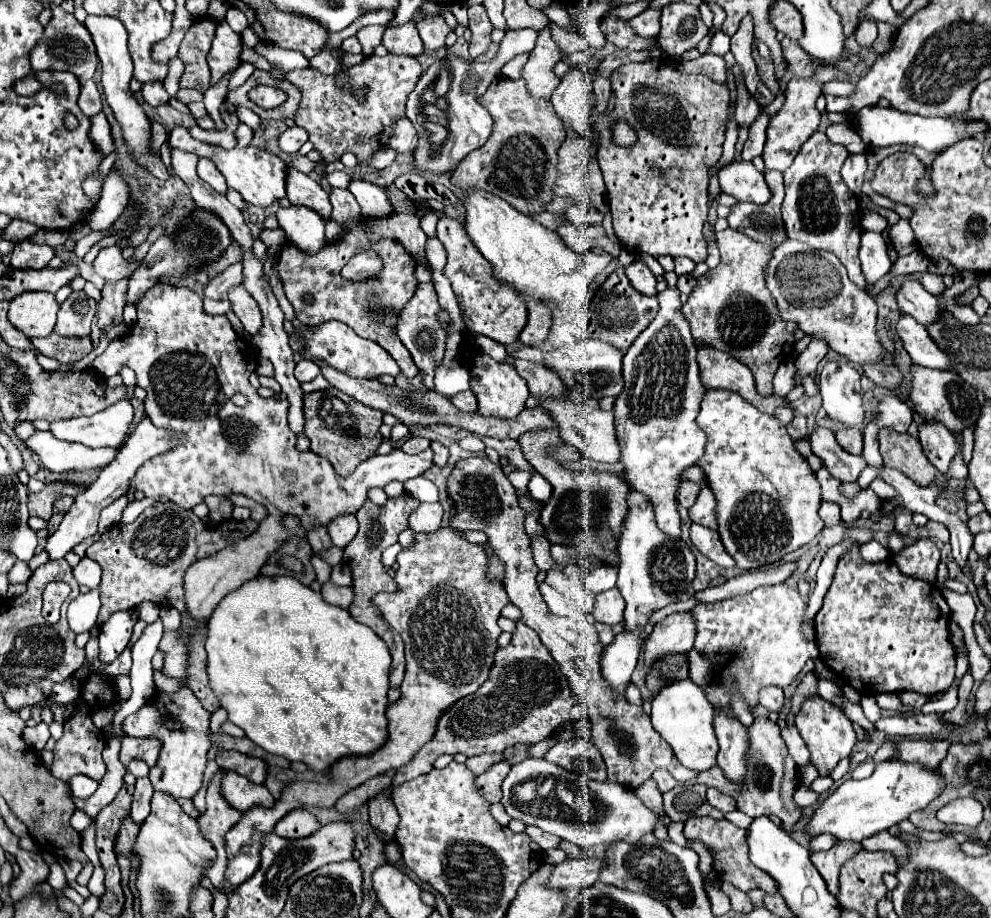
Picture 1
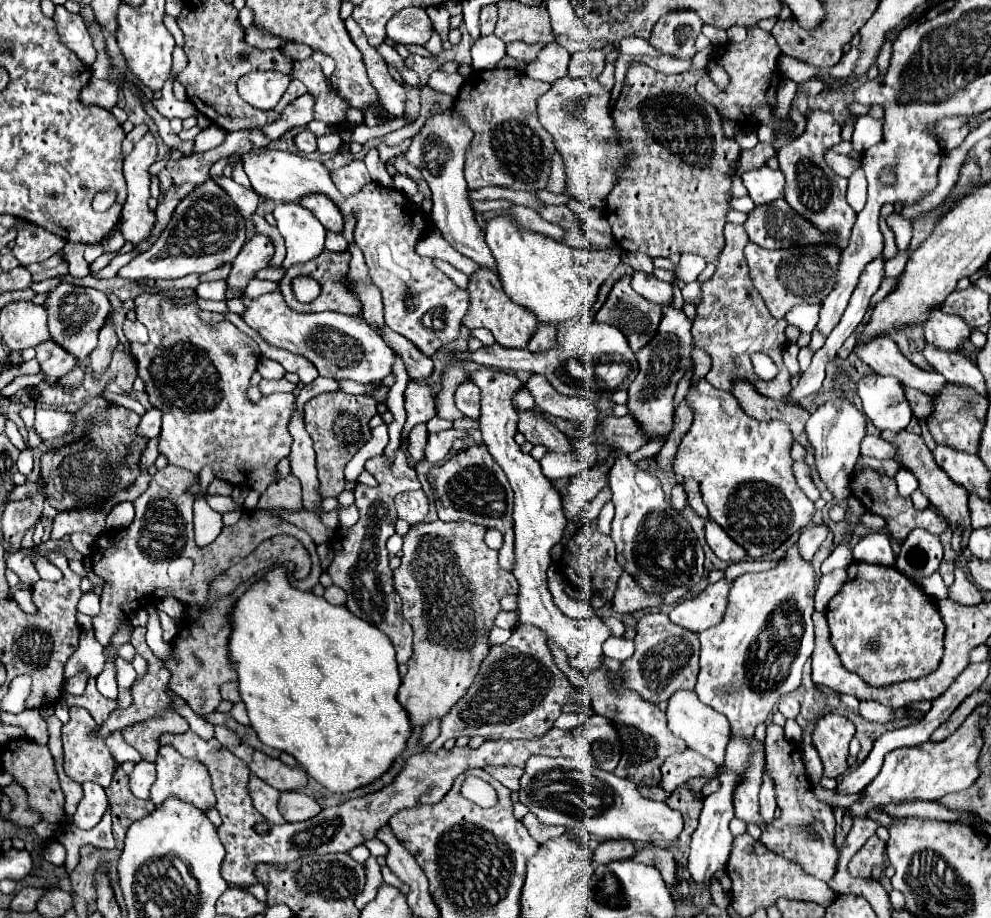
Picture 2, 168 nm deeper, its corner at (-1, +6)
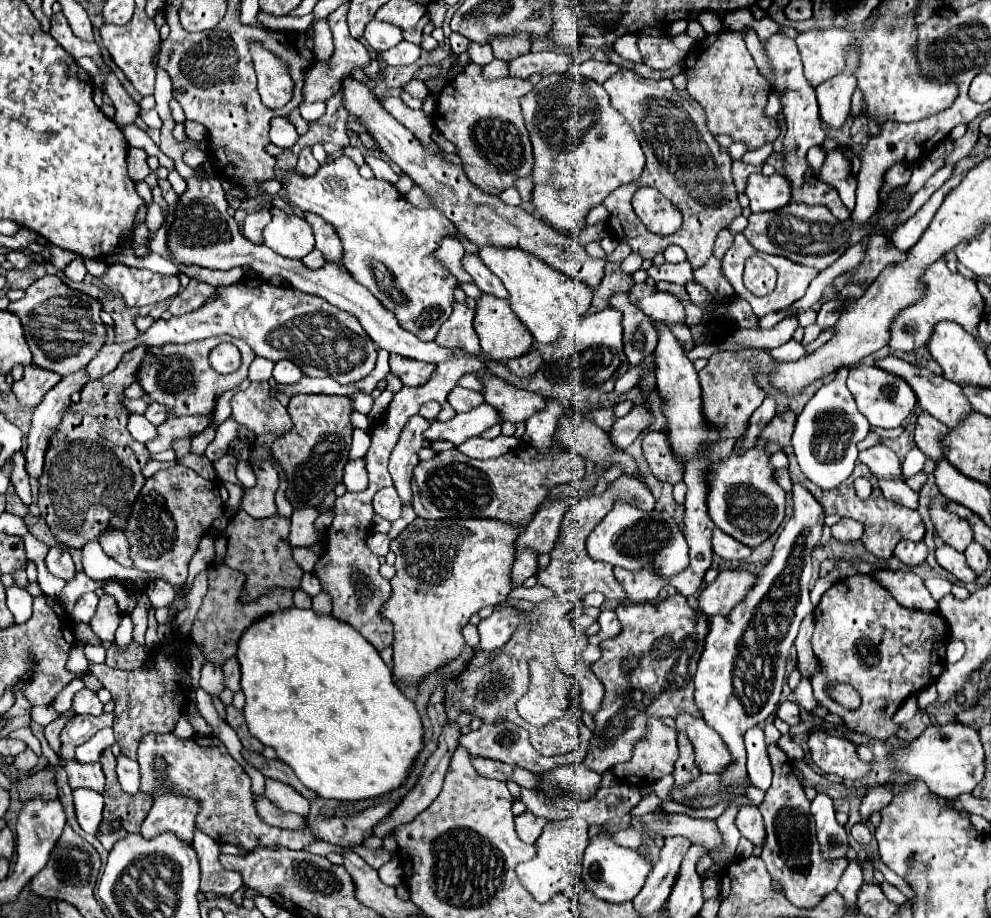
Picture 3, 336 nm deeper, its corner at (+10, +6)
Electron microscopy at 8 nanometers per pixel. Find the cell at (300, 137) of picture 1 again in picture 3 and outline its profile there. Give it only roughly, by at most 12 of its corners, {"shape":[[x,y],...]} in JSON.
{"shape":[[309,147],[301,149],[295,171],[303,177],[317,173],[319,163]]}

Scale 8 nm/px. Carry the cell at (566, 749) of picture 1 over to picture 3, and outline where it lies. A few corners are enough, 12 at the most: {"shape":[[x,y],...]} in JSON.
{"shape":[[679,593],[619,603],[585,765],[631,759],[649,719],[701,717],[709,617]]}

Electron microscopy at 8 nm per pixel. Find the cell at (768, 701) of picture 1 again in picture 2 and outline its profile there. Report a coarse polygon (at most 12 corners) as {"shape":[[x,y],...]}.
{"shape":[[792,695],[778,705],[784,717],[796,719],[800,705]]}

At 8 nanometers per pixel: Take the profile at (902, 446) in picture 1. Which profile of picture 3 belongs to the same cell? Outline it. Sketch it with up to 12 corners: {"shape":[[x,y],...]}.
{"shape":[[945,499],[931,505],[935,531],[947,545],[965,551],[973,541],[967,521],[947,513]]}

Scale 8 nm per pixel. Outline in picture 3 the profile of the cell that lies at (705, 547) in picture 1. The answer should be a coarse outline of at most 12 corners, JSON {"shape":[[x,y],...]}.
{"shape":[[719,527],[713,531],[713,553],[733,561],[747,559],[751,547],[741,545]]}

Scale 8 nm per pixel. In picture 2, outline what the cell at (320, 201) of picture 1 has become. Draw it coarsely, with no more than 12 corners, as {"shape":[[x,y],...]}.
{"shape":[[322,193],[298,201],[328,231],[342,231],[342,213]]}

